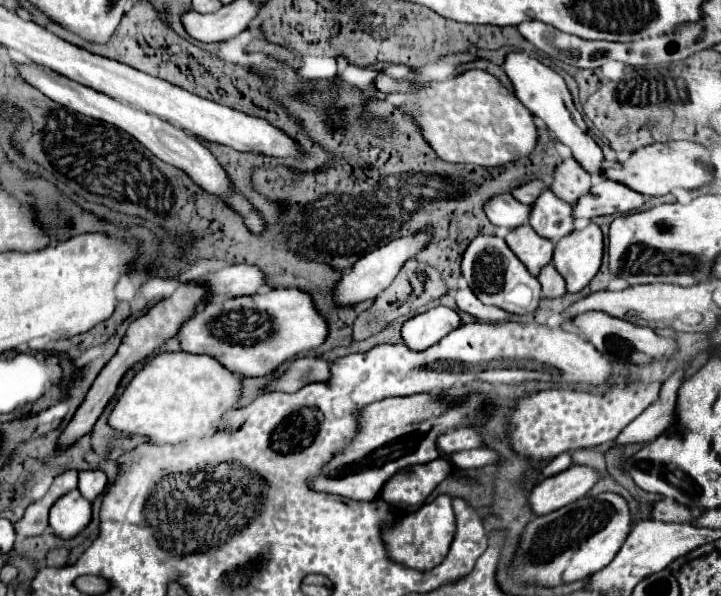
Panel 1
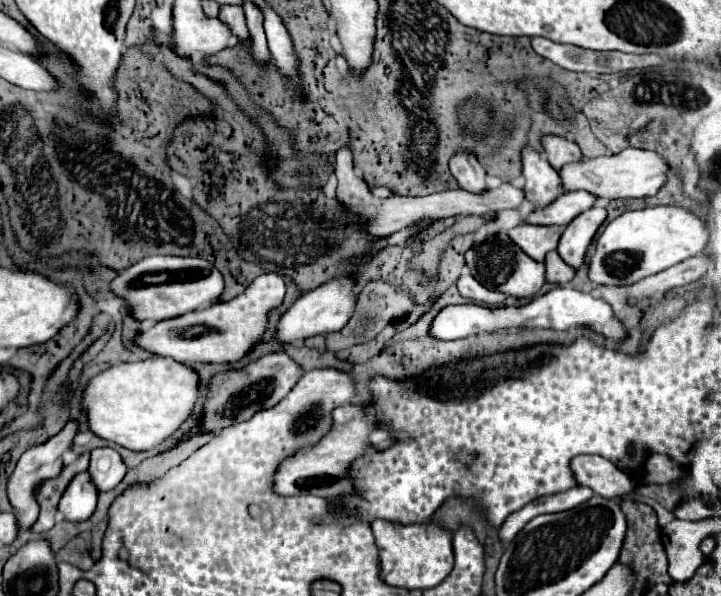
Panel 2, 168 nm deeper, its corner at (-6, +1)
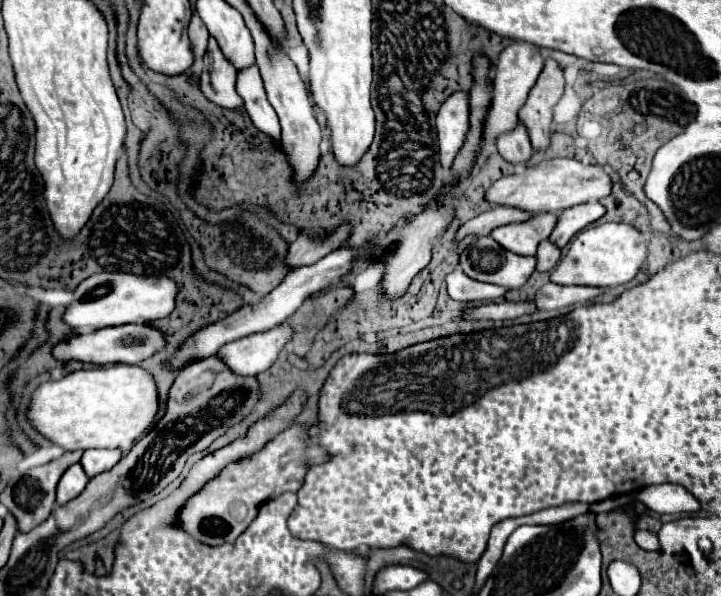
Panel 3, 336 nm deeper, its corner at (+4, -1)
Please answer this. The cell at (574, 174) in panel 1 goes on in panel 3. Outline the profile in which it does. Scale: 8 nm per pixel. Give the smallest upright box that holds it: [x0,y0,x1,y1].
[520,58,564,152]

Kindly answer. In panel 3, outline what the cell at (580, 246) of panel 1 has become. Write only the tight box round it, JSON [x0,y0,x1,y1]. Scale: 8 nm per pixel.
[548,202,606,250]

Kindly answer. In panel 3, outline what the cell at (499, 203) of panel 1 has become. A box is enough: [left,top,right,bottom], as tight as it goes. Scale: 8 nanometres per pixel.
[436,92,470,170]

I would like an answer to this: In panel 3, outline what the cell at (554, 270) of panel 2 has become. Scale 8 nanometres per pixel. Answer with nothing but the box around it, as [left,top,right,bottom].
[536,240,560,272]

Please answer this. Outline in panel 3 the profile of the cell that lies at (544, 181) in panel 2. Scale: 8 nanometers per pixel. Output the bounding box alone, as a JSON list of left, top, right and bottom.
[498,122,534,166]

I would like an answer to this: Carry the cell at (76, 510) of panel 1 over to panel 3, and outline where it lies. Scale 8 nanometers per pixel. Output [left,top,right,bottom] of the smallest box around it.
[56,464,88,506]

